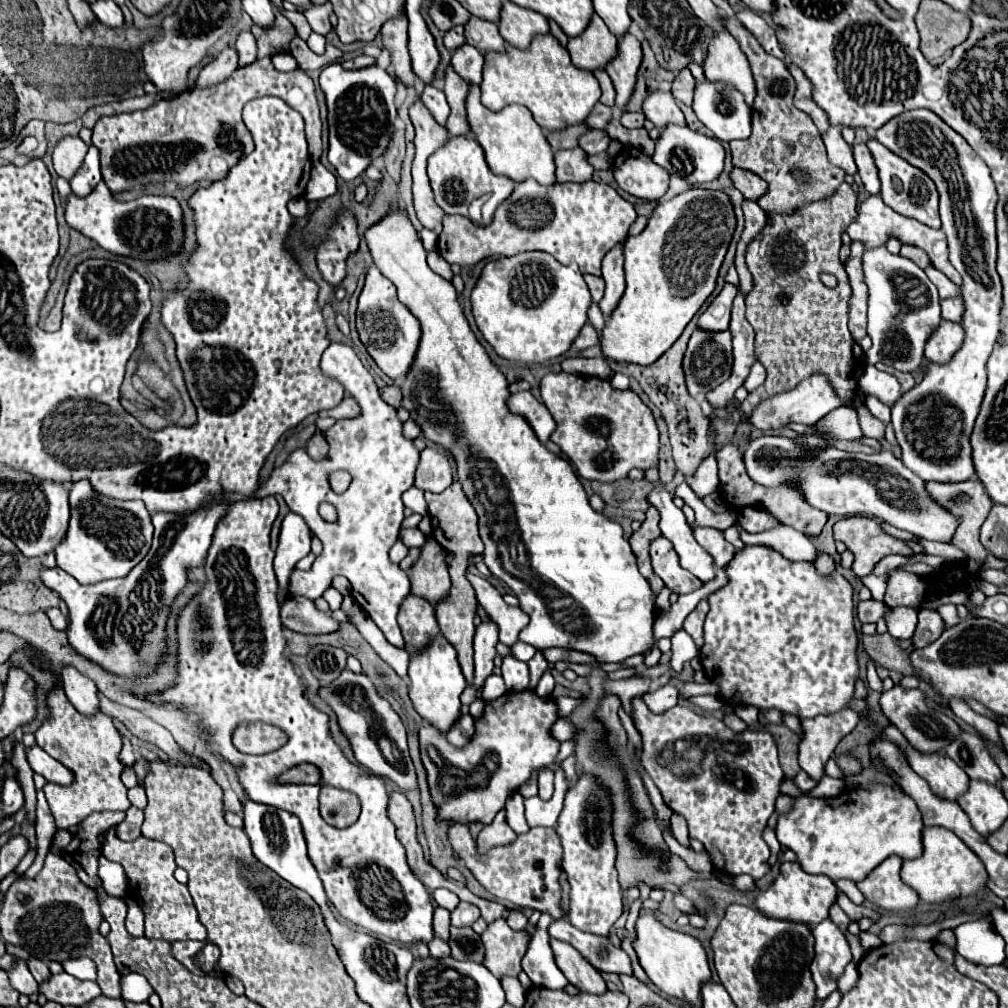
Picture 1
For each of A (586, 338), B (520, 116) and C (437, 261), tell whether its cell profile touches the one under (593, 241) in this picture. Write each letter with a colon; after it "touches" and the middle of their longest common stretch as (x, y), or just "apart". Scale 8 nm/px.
A: apart
B: touches (537, 182)
C: touches (443, 258)

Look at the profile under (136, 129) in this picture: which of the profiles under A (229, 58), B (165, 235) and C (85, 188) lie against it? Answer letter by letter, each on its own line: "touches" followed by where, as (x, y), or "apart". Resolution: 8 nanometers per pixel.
A: touches (227, 76)
B: touches (107, 186)
C: touches (99, 160)

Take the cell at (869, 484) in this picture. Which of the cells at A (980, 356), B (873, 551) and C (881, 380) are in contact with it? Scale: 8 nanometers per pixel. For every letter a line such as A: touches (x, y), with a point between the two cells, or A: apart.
A: touches (912, 471)
B: touches (863, 514)
C: apart

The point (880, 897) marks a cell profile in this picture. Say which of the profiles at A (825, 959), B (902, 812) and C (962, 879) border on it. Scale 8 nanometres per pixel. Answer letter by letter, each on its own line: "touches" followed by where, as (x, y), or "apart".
A: apart
B: touches (878, 863)
C: touches (907, 884)

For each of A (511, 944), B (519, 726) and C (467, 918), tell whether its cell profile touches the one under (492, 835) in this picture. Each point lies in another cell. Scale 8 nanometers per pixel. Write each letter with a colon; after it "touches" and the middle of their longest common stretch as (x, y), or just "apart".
A: apart
B: touches (494, 817)
C: apart

